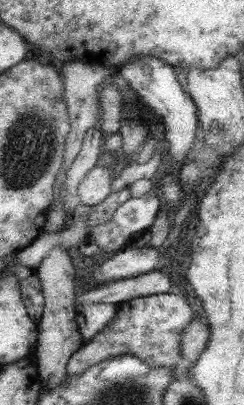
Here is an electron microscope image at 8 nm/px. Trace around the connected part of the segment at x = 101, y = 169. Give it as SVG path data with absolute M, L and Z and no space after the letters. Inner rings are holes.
M107 166L92 167L77 188L83 205L97 205L111 193L111 171Z

